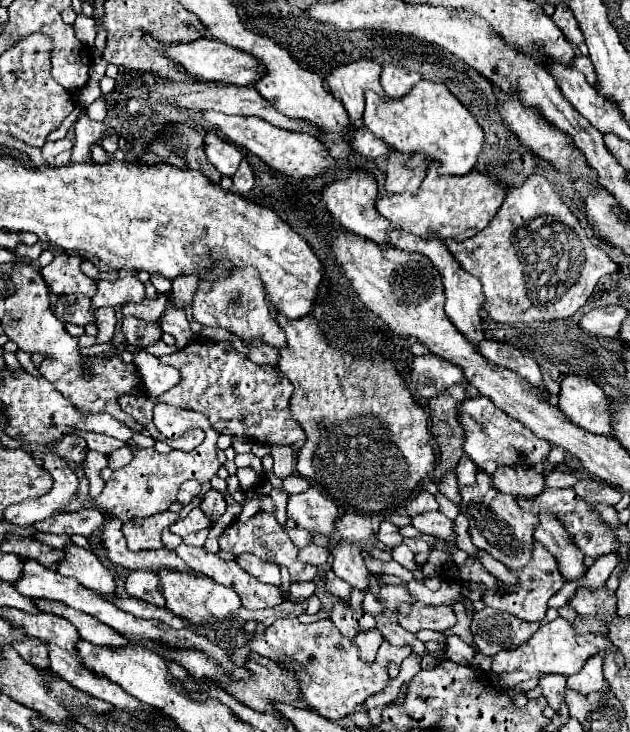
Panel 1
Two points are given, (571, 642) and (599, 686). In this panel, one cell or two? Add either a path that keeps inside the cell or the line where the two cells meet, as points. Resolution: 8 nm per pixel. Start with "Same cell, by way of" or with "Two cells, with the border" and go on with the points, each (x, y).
Two cells, with the border (566, 677), (582, 670), (585, 662), (590, 657), (597, 654), (603, 655)

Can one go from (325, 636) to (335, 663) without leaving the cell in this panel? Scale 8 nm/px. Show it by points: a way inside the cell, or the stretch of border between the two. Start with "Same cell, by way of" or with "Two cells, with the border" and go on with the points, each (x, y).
Same cell, by way of (326, 652)

